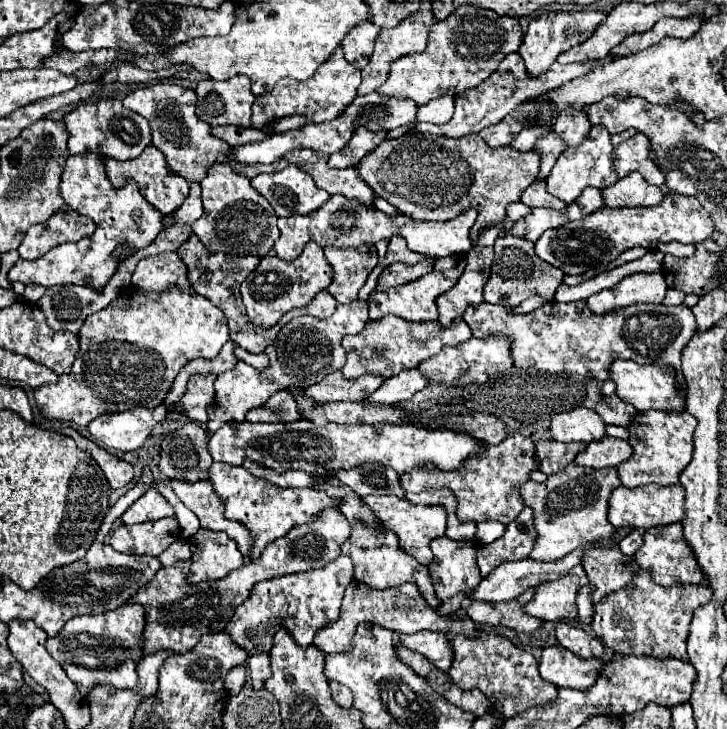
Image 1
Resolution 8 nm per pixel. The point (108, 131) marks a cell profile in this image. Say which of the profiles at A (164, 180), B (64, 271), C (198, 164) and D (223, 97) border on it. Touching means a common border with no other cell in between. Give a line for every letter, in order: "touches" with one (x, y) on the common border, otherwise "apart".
A: touches (128, 159)
B: touches (89, 151)
C: touches (139, 115)
D: apart

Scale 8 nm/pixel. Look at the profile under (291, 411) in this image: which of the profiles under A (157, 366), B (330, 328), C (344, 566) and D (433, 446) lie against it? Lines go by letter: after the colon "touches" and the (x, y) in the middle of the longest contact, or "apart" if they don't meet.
A: apart
B: touches (264, 403)
C: apart
D: touches (273, 422)

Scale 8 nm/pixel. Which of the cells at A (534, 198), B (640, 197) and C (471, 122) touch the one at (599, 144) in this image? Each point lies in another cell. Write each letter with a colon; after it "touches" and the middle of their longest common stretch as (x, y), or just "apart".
A: touches (554, 195)
B: touches (610, 185)
C: apart

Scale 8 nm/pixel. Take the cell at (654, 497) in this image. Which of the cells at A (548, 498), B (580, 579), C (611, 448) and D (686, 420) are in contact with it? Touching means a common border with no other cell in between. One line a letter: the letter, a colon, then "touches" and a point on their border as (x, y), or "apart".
A: touches (608, 508)
B: apart
C: apart
D: touches (649, 483)

